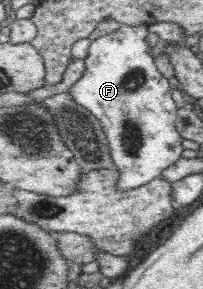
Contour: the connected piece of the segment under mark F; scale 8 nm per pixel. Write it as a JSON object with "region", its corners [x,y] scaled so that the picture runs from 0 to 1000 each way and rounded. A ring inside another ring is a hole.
{"region":[[[724,80],[596,83],[571,111],[473,131],[448,145],[433,194],[414,201],[424,242],[355,304],[365,349],[419,370],[438,391],[483,412],[542,502],[547,543],[567,578],[591,592],[591,651],[611,657],[680,651],[734,637],[749,623],[798,612],[808,588],[852,574],[897,547],[897,488],[867,433],[882,381],[847,346],[847,304],[828,270],[813,270],[768,232],[749,173],[719,145],[729,125]]]}

